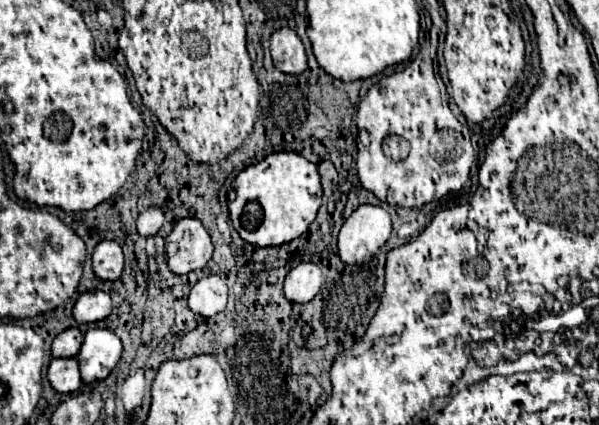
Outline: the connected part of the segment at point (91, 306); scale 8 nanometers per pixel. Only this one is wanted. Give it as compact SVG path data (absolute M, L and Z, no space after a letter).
M92 290L92 292L84 292L76 304L74 304L74 320L78 324L88 324L88 322L98 322L108 318L112 310L110 304L110 296L102 290Z

